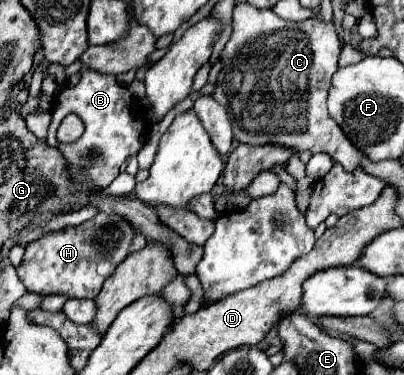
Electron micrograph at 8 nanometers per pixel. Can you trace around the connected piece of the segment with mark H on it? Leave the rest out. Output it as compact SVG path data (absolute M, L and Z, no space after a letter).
M99 212L81 226L47 234L29 244L21 264L17 266L17 276L25 284L27 292L35 292L39 296L63 294L67 298L95 298L105 278L109 278L127 258L133 238L135 230L125 218Z

